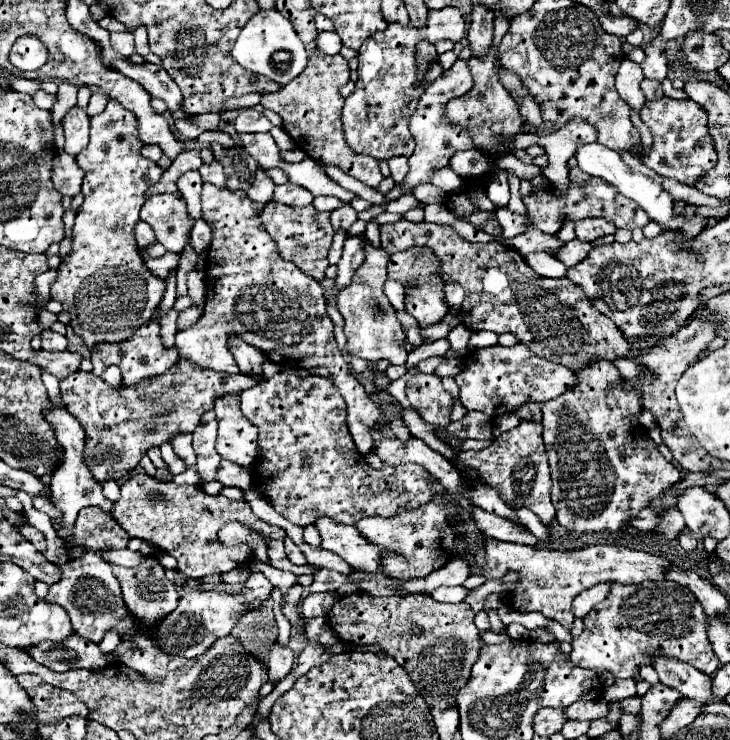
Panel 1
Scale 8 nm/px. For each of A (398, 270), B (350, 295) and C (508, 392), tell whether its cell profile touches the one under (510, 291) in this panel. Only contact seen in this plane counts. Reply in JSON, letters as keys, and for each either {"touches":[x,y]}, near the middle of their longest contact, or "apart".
{"A":{"touches":[430,250]},"B":{"touches":[386,250]},"C":{"touches":[545,358]}}

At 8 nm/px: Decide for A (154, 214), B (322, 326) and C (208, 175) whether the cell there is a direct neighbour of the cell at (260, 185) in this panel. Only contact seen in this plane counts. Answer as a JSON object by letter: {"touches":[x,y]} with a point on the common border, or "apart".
{"A":"apart","B":{"touches":[252,199]},"C":"apart"}

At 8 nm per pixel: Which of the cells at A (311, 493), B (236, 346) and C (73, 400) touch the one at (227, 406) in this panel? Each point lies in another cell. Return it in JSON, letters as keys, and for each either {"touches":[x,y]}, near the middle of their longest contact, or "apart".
{"A":{"touches":[253,425]},"B":"apart","C":{"touches":[224,395]}}

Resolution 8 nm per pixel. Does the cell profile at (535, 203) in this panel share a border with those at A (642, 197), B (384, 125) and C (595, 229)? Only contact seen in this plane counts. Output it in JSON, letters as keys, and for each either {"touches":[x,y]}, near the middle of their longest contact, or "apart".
{"A":{"touches":[623,194]},"B":"apart","C":{"touches":[598,217]}}

